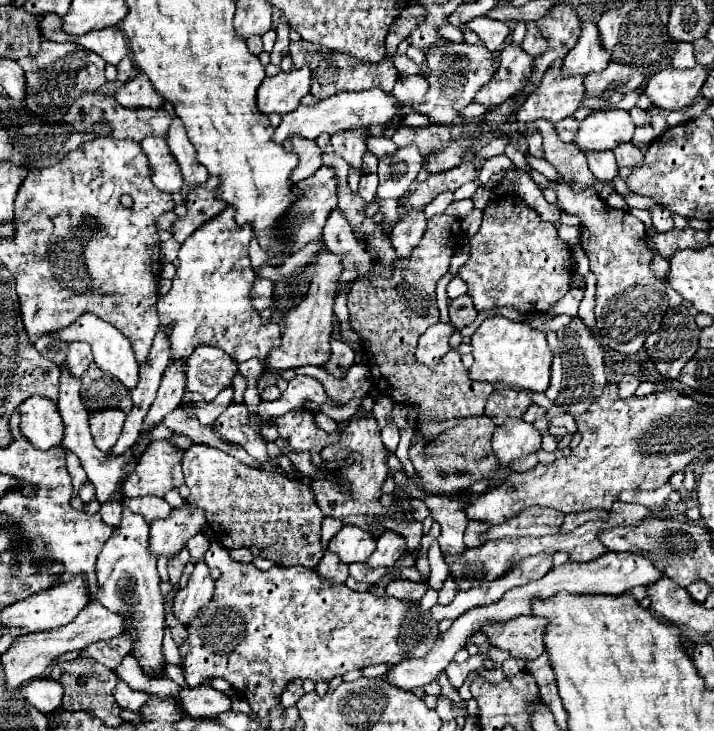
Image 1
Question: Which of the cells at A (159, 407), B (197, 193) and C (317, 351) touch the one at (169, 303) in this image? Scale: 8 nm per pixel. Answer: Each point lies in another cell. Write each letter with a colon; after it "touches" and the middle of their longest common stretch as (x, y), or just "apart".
A: touches (179, 358)
B: touches (202, 223)
C: touches (279, 344)

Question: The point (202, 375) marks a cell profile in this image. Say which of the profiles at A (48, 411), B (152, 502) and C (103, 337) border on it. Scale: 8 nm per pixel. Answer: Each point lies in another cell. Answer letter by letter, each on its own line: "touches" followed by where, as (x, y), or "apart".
A: apart
B: apart
C: apart

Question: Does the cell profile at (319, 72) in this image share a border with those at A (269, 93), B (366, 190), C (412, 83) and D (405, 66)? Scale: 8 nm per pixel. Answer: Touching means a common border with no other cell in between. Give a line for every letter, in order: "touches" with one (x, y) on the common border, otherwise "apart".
A: touches (310, 75)
B: apart
C: touches (394, 85)
D: touches (395, 66)

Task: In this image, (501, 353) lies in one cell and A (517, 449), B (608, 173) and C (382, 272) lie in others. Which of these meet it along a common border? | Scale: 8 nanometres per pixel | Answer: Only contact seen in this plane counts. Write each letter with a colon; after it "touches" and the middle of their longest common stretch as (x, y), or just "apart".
A: apart
B: apart
C: touches (478, 381)

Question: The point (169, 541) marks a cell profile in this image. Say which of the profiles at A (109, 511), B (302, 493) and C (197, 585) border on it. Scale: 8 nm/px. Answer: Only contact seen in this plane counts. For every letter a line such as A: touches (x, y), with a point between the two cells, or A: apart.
A: apart
B: touches (199, 509)
C: apart

